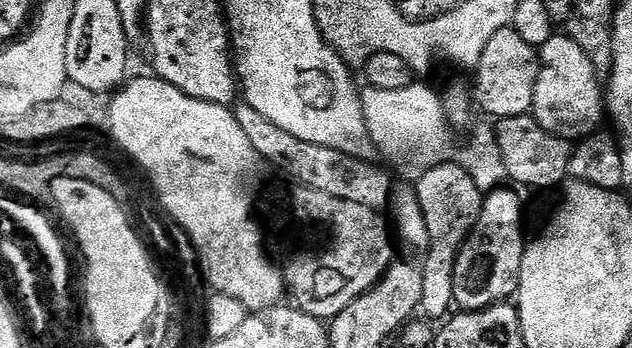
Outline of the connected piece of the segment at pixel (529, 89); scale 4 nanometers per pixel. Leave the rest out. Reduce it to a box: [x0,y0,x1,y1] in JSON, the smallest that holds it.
[475,26,541,120]

